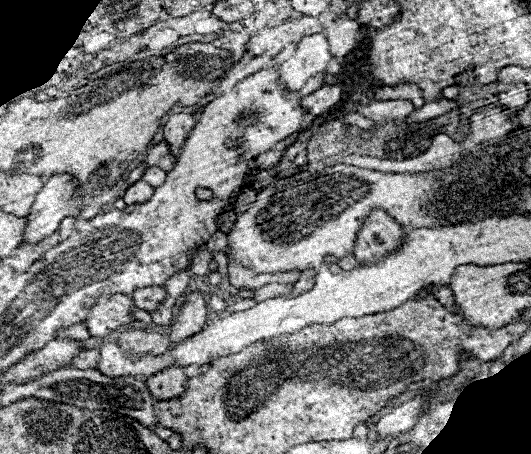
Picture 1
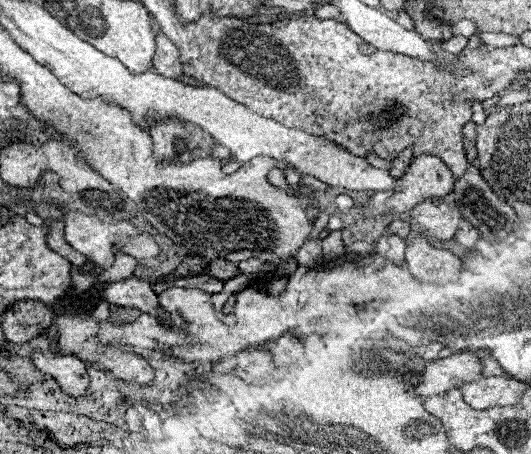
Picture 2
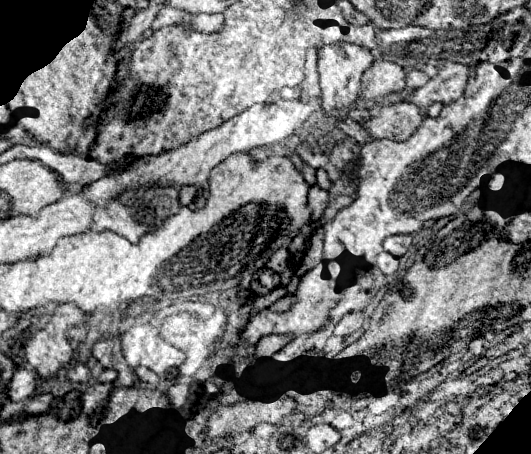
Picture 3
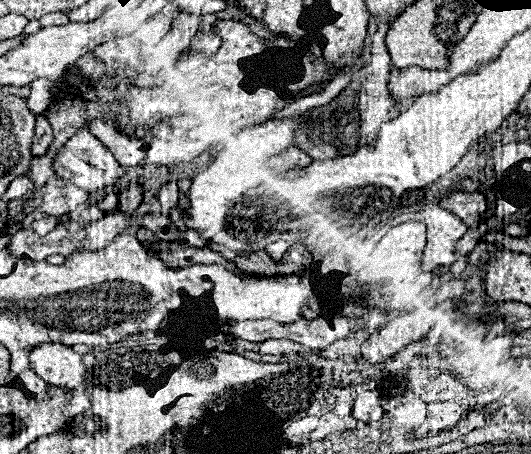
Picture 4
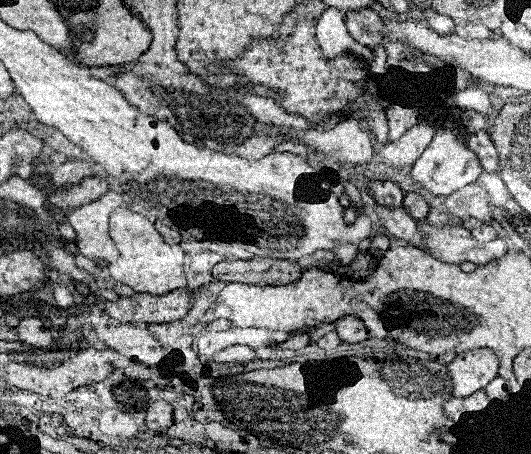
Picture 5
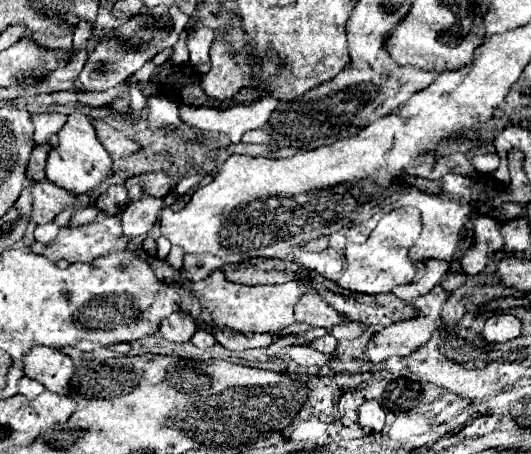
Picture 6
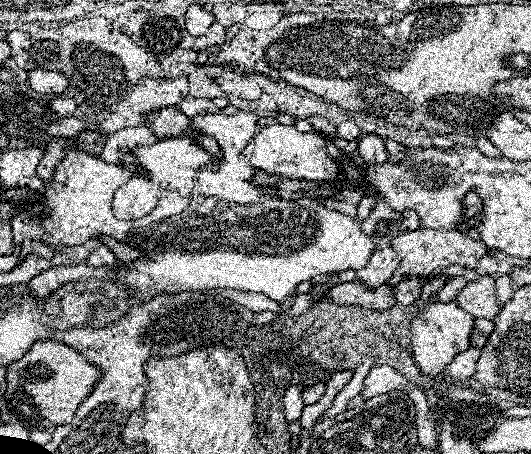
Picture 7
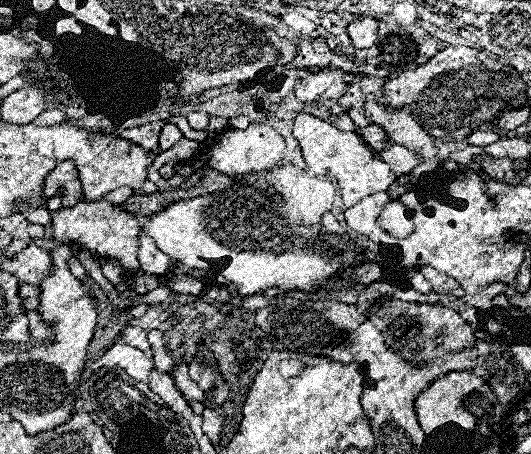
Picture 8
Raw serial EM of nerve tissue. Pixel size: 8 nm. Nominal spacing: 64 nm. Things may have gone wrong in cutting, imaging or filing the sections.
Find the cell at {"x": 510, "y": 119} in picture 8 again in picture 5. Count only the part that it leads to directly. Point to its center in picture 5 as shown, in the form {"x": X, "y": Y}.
{"x": 32, "y": 332}

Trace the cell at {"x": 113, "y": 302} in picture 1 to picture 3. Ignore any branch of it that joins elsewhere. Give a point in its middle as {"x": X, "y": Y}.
{"x": 399, "y": 122}

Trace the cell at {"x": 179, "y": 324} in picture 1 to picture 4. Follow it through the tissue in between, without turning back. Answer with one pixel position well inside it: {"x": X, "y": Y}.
{"x": 84, "y": 161}

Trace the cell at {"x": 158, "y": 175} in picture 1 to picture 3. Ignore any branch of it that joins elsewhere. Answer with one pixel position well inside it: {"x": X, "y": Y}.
{"x": 388, "y": 264}

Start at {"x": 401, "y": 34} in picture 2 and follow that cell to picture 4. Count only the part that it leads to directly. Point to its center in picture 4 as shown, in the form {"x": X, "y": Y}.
{"x": 45, "y": 56}

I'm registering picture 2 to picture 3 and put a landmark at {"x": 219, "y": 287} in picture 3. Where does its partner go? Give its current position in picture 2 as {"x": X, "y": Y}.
{"x": 182, "y": 242}

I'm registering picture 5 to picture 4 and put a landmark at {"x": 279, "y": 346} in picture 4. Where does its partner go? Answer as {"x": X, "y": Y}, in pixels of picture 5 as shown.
{"x": 243, "y": 354}

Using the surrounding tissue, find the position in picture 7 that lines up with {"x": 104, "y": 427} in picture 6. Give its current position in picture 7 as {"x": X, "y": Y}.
{"x": 462, "y": 63}

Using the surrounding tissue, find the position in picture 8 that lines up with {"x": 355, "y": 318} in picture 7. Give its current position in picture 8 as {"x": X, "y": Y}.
{"x": 162, "y": 303}

